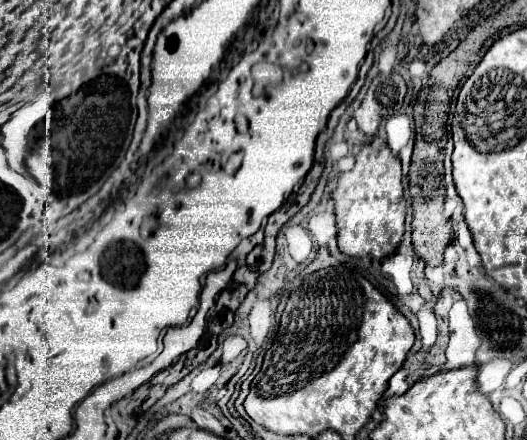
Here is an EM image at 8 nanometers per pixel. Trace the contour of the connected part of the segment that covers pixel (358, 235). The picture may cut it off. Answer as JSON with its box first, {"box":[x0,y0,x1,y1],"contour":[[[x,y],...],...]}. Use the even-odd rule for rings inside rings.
{"box":[333,145,405,259],"contour":[[[365,145],[359,151],[355,167],[339,175],[333,201],[337,217],[337,243],[341,253],[349,257],[369,255],[375,259],[385,259],[397,251],[403,237],[405,199],[401,183],[401,161],[387,145],[381,145],[379,149]]]}

